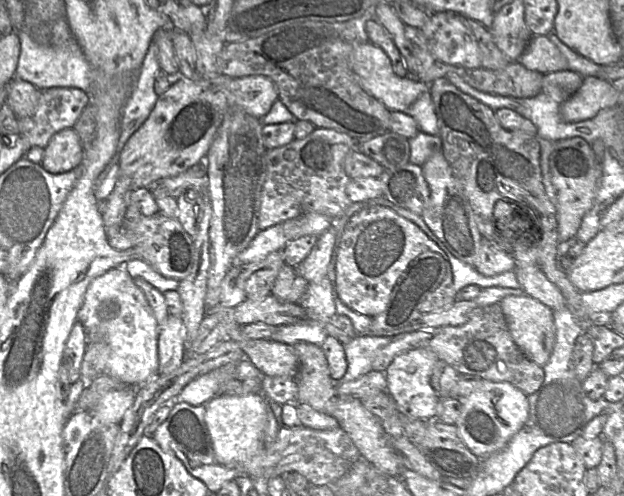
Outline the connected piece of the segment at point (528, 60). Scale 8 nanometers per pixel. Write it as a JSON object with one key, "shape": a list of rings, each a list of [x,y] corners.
{"shape":[[[533,36],[518,61],[544,75],[569,70],[566,57],[547,36]]]}

